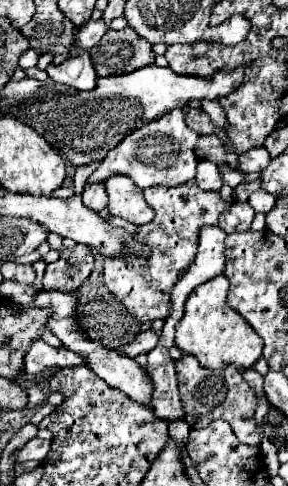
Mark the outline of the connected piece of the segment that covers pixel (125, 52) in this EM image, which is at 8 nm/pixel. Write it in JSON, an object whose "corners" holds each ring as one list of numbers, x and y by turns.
{"corners":[[130,26,124,30,108,30,90,50,90,56,98,76,130,74,154,64,152,44,146,38,140,38]]}

